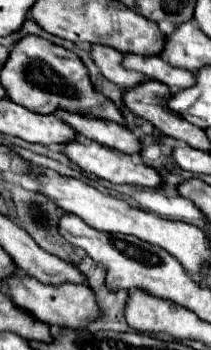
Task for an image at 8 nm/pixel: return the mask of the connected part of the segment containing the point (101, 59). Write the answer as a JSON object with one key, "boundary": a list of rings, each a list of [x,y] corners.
{"boundary":[[[93,44],[91,50],[89,50],[95,66],[101,70],[101,74],[109,80],[109,82],[115,82],[117,86],[121,88],[129,88],[129,86],[137,86],[137,82],[143,82],[145,78],[133,70],[125,70],[121,66],[121,60],[123,60],[123,54],[113,50],[113,48],[107,48],[107,46],[99,46],[99,44]]]}

